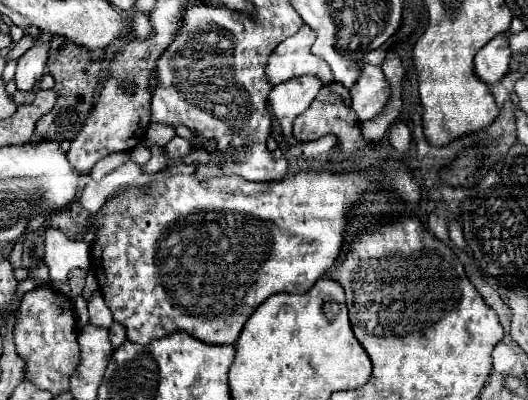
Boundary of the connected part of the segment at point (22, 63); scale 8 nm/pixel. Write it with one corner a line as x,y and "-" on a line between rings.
42,33
38,41
18,59
16,65
16,87
20,91
30,91
44,75
44,67
48,61
48,51
50,51
52,37

